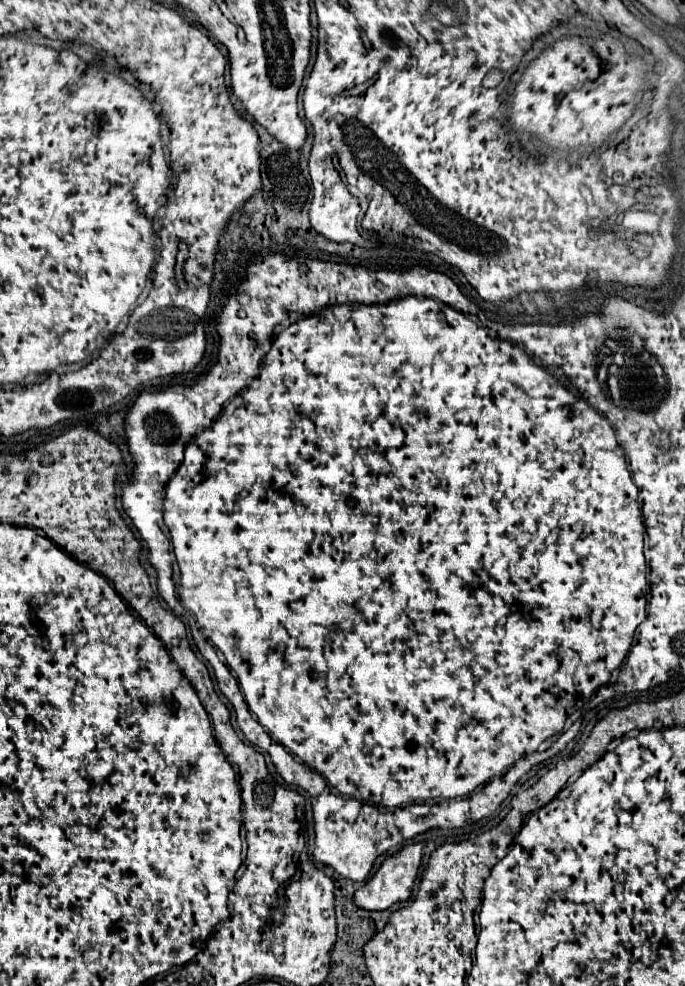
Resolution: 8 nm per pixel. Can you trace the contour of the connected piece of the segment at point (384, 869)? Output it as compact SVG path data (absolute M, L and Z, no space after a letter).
M411 844L411 846L405 846L399 854L389 856L389 858L379 866L379 870L365 882L365 886L361 886L359 890L355 890L353 902L355 902L359 908L365 908L365 910L387 910L387 908L391 908L391 906L397 904L397 902L409 900L411 890L413 890L413 882L415 882L415 878L417 878L417 874L419 874L423 848L425 848L425 844Z

